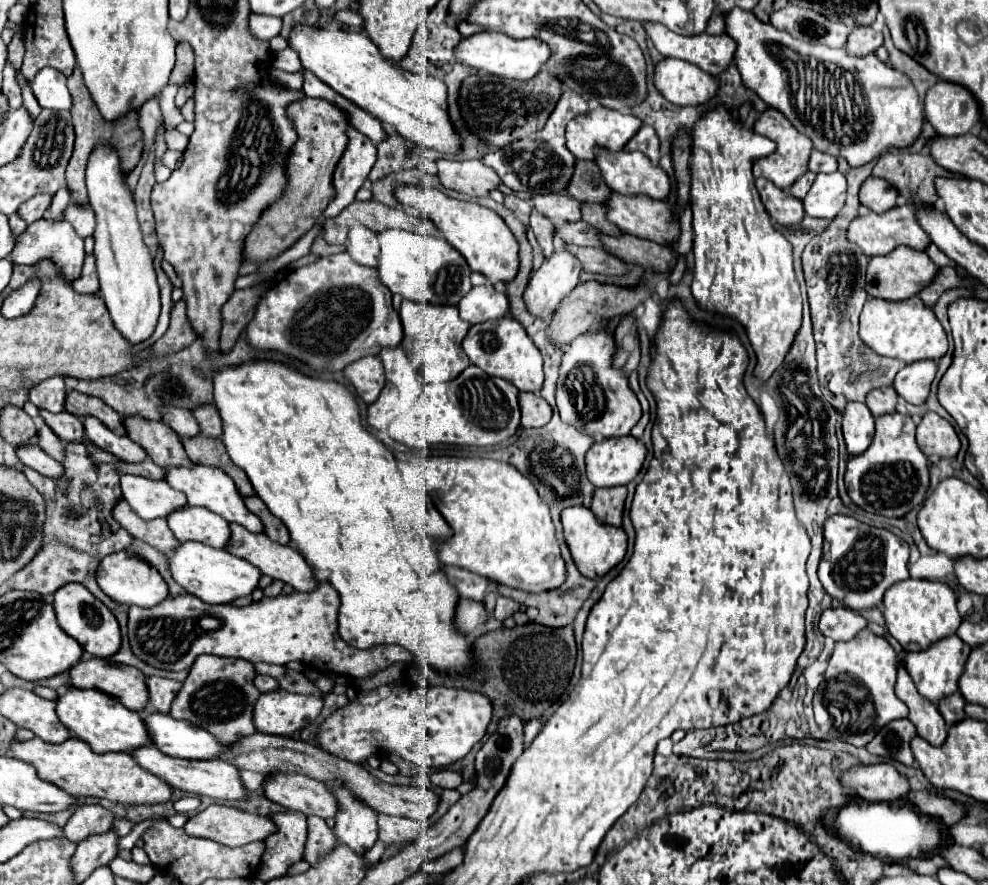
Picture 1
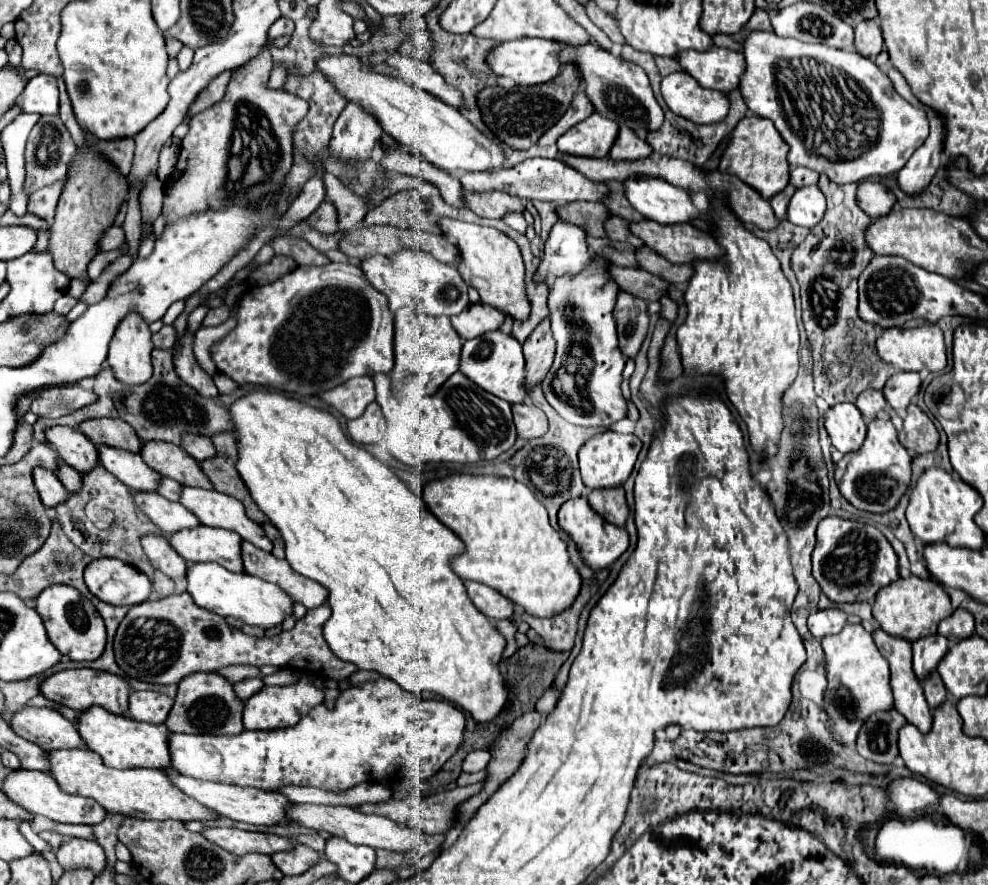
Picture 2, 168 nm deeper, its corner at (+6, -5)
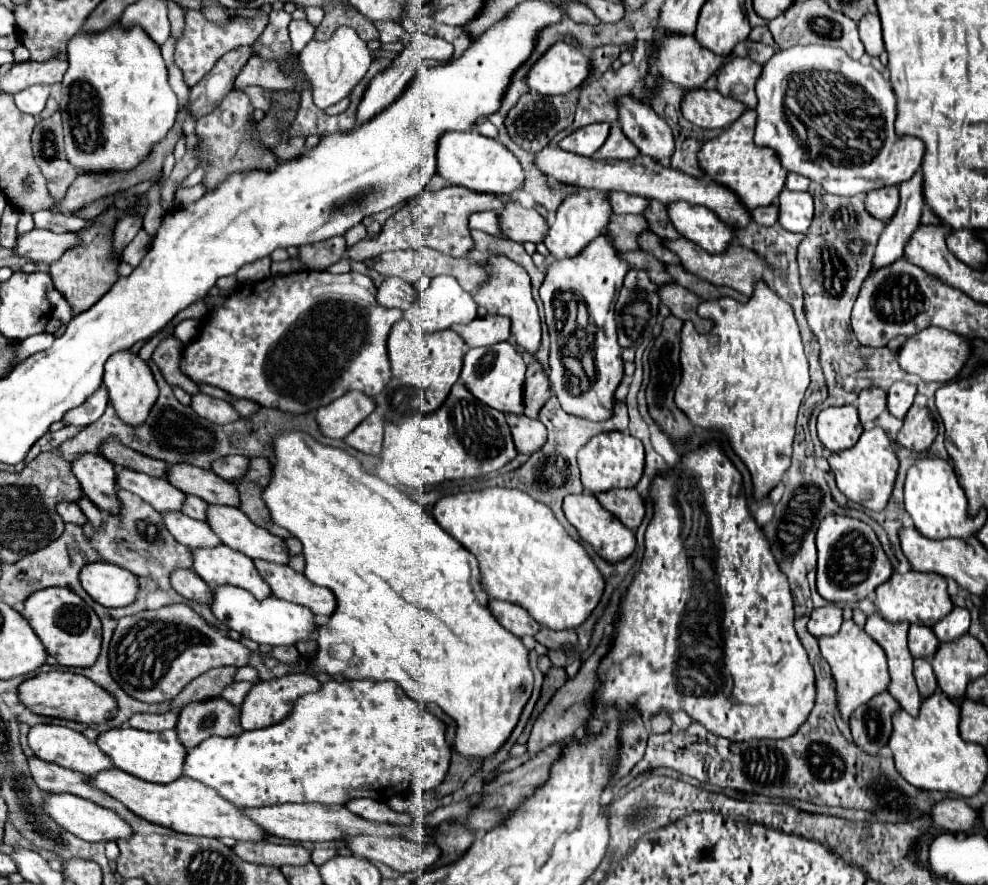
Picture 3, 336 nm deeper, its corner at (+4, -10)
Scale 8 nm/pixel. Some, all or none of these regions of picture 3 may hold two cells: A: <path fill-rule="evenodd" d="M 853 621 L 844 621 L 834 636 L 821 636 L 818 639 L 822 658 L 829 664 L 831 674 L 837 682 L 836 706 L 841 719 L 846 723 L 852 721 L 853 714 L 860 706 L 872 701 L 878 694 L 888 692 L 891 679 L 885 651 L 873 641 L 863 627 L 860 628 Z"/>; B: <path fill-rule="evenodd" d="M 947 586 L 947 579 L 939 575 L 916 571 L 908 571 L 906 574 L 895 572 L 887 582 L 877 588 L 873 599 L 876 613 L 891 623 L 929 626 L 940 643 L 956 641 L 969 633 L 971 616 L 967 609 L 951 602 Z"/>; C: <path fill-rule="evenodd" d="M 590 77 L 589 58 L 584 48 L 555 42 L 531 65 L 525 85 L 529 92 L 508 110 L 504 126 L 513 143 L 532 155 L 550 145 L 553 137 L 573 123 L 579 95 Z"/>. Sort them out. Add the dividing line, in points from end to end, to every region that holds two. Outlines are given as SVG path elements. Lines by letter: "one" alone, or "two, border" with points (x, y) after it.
A: one
B: two, border (954, 605), (952, 610), (931, 628)
C: two, border (585, 83), (583, 82), (566, 93), (554, 95), (529, 92)

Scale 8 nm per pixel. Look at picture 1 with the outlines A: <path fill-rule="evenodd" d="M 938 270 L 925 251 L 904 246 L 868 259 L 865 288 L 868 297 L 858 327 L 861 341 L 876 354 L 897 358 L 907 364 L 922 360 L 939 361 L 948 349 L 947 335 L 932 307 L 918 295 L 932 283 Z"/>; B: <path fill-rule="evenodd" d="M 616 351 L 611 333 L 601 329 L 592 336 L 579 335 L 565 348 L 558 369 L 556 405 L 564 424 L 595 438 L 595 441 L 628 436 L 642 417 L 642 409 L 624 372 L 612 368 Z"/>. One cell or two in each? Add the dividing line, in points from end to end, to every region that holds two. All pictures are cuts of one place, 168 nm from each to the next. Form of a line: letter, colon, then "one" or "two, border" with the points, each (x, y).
A: two, border (917, 295), (911, 295), (908, 298), (898, 300), (868, 297)
B: one

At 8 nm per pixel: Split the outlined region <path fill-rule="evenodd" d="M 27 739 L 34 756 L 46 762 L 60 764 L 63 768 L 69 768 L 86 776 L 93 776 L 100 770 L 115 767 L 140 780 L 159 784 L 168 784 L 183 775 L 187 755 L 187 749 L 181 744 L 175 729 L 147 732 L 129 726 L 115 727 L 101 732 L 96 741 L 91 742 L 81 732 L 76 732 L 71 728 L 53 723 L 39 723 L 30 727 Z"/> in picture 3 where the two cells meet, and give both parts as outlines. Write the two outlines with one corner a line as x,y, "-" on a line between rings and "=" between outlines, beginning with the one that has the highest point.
53,723
35,724
30,727
27,739
33,754
35,754
34,756
41,758
41,760
46,760
46,762
60,764
63,768
69,768
69,770
86,776
93,776
98,774
100,770
114,768
111,759
97,747
96,741
91,742
81,732
76,732
65,726
=
115,727
101,732
96,738
100,748
115,768
147,782
168,784
183,775
187,749
181,744
175,729
161,732
147,732
125,727

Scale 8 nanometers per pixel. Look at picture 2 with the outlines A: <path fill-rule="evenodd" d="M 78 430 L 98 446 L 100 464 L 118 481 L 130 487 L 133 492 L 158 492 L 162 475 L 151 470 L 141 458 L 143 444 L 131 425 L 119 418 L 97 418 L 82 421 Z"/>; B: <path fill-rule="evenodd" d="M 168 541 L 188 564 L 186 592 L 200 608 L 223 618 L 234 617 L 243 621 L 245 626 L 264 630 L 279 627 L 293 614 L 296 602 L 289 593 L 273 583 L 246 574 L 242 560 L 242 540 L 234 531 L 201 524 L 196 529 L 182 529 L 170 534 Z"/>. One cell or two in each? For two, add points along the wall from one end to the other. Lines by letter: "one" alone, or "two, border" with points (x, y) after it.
A: two, border (98, 446), (107, 444), (139, 454)
B: two, border (188, 564), (211, 561), (220, 564), (232, 572), (245, 574)

